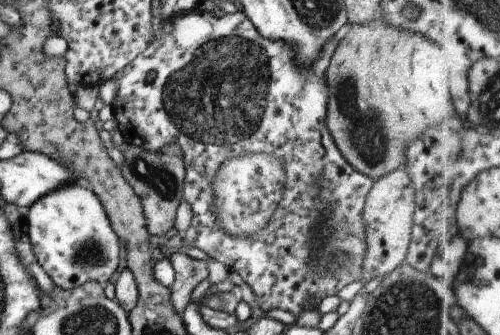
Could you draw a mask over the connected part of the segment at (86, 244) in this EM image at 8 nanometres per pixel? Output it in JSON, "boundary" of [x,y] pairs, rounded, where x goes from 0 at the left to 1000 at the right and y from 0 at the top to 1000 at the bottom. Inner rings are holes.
{"boundary":[[[136,546],[96,570],[46,627],[52,707],[72,785],[120,863],[140,863],[174,839],[208,851],[236,797],[236,707],[200,597],[170,549]]]}

